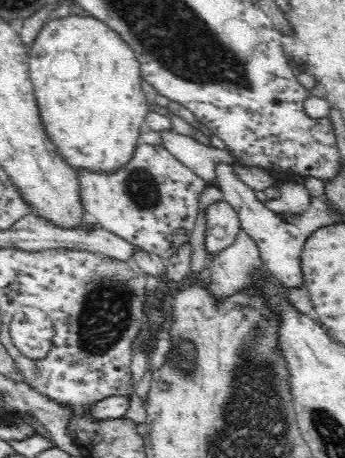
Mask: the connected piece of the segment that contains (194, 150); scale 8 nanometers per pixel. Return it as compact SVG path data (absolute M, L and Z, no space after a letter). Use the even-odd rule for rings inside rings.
M172 129L159 133L163 147L206 182L215 180L217 166L220 163L232 166L238 163L229 150L204 145L191 137L175 133Z

